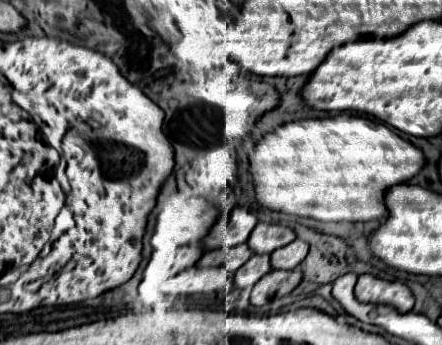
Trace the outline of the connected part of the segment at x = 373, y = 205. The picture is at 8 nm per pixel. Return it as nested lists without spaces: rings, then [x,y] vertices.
[[[340,113],[340,115],[334,115],[334,117],[322,117],[322,119],[300,119],[300,121],[284,123],[280,127],[276,127],[272,133],[266,133],[254,145],[254,149],[250,153],[250,175],[252,175],[254,193],[258,197],[258,203],[266,209],[272,209],[272,211],[280,211],[280,213],[288,213],[288,215],[296,215],[296,217],[310,217],[310,219],[316,219],[316,221],[372,221],[372,219],[382,219],[384,213],[386,213],[386,209],[382,205],[382,193],[390,185],[404,183],[404,181],[412,179],[422,169],[422,165],[424,165],[424,155],[418,147],[404,141],[392,129],[388,129],[386,125],[382,125],[374,119],[348,115],[348,113]]]

